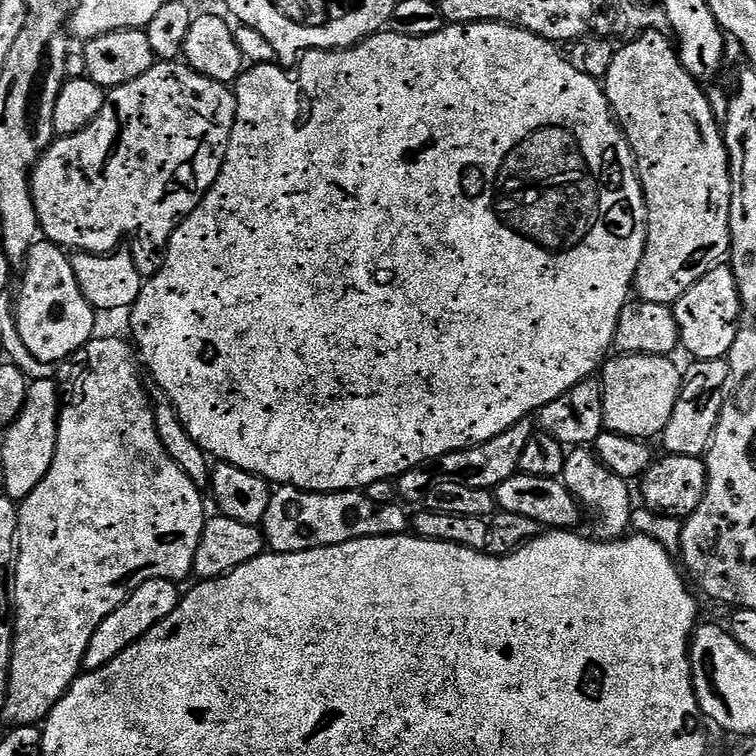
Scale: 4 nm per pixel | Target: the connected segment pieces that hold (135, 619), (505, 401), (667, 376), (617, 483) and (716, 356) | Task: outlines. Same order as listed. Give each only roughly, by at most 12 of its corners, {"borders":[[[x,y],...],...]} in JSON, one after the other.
{"borders":[[[147,580],[94,630],[84,672],[106,666],[180,604],[177,581]],[[493,20],[241,72],[132,303],[355,492],[613,351],[601,81]],[[667,356],[603,361],[604,427],[659,437],[680,397]],[[595,451],[566,455],[564,484],[585,509],[601,540],[629,531],[629,481]],[[721,262],[674,305],[680,348],[723,360],[742,301]]]}

